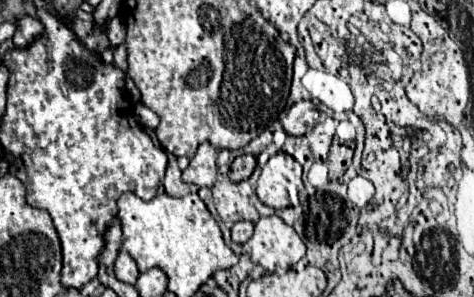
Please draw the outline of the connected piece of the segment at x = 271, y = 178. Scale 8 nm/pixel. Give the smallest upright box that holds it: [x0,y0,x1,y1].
[257,152,303,208]

